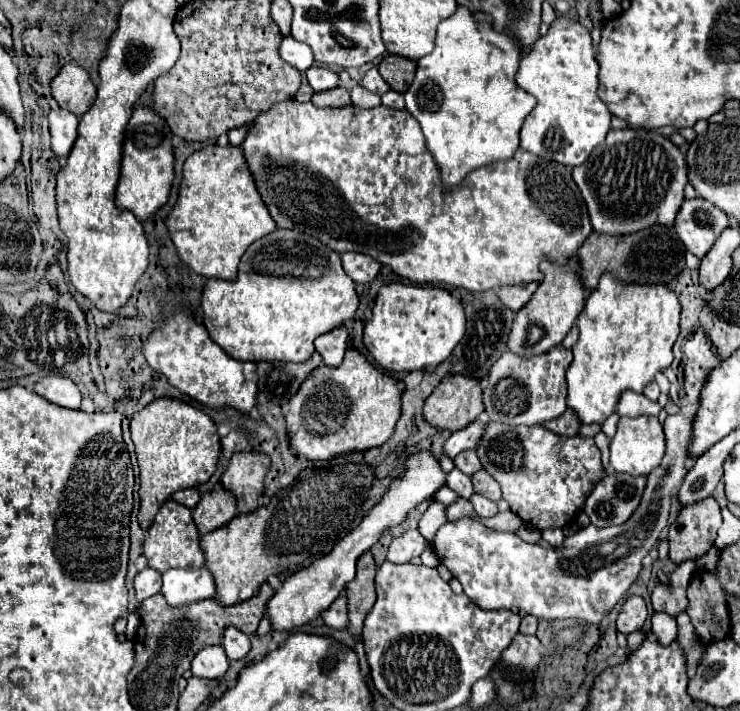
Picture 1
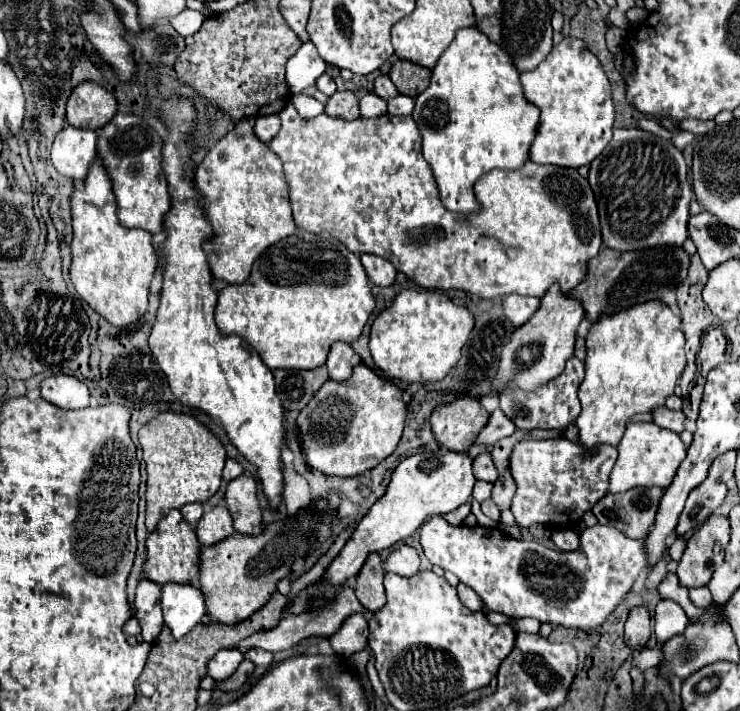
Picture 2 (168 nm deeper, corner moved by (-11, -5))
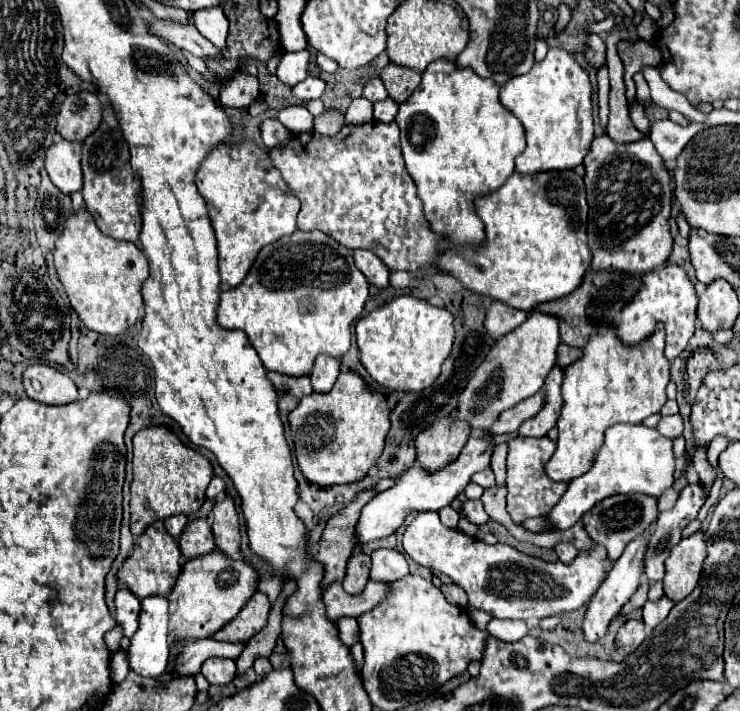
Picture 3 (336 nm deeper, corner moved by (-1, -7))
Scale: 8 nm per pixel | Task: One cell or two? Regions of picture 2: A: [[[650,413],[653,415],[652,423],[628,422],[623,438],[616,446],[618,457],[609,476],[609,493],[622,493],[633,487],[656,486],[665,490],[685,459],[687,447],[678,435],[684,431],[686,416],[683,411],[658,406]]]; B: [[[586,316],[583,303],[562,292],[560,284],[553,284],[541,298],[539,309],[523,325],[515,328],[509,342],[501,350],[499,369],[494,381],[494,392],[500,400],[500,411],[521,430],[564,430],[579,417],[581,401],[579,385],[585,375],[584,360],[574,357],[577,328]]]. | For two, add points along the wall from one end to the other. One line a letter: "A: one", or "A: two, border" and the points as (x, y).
A: two, border (652, 423), (654, 422), (664, 428), (673, 430), (677, 434)
B: two, border (573, 357), (566, 362), (561, 372), (534, 389), (527, 390), (512, 385), (498, 394)

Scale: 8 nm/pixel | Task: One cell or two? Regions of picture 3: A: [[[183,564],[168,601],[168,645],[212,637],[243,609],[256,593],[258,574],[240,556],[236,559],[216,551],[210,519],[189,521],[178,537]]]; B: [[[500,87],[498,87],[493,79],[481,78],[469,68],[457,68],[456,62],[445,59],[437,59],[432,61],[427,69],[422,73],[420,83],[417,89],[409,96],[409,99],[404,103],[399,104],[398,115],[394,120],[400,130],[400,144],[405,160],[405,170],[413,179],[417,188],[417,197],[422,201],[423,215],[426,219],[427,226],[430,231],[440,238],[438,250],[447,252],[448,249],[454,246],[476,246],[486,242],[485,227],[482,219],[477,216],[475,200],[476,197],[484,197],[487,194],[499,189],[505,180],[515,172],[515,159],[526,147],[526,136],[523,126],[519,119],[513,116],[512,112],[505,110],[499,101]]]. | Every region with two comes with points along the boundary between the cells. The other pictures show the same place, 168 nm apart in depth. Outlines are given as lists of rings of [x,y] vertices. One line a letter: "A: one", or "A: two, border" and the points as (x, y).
A: two, border (215, 550), (213, 549), (204, 555), (183, 561)
B: one

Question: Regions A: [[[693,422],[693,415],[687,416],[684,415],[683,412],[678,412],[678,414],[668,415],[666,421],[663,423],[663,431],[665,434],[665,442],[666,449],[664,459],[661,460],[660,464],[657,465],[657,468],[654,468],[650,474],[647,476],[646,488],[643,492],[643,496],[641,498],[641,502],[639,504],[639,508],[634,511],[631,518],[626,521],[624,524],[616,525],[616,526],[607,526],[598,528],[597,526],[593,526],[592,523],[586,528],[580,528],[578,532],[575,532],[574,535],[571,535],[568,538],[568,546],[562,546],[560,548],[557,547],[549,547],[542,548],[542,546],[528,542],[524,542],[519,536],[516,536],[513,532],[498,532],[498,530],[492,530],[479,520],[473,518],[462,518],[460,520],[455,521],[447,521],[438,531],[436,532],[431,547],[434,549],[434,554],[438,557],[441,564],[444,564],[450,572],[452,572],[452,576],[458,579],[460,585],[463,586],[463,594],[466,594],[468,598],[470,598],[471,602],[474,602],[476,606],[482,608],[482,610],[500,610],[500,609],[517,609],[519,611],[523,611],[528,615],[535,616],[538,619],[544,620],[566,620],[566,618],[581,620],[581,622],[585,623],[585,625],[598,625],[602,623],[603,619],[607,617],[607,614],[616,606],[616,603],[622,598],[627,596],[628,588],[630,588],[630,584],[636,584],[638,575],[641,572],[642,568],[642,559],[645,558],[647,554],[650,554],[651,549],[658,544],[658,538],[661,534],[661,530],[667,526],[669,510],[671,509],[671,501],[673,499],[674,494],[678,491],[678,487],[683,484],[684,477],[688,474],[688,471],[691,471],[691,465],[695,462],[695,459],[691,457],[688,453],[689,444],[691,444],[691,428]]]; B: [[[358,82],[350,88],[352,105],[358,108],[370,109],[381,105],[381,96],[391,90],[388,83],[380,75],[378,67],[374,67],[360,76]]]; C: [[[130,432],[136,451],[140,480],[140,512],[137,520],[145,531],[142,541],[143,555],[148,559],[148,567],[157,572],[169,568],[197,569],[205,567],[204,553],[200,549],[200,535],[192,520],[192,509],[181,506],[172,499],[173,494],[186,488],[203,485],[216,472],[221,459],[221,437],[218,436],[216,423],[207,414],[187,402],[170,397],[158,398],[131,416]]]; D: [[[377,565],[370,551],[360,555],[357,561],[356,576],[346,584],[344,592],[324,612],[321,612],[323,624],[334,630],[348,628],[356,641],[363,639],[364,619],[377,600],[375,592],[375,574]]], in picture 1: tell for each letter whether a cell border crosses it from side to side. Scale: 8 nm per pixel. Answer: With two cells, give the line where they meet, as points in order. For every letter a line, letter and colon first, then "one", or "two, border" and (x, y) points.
A: one
B: two, border (357, 83), (369, 90), (380, 96)
C: two, border (171, 499), (169, 498), (155, 513), (146, 532)
D: two, border (344, 592), (348, 617), (347, 626)

